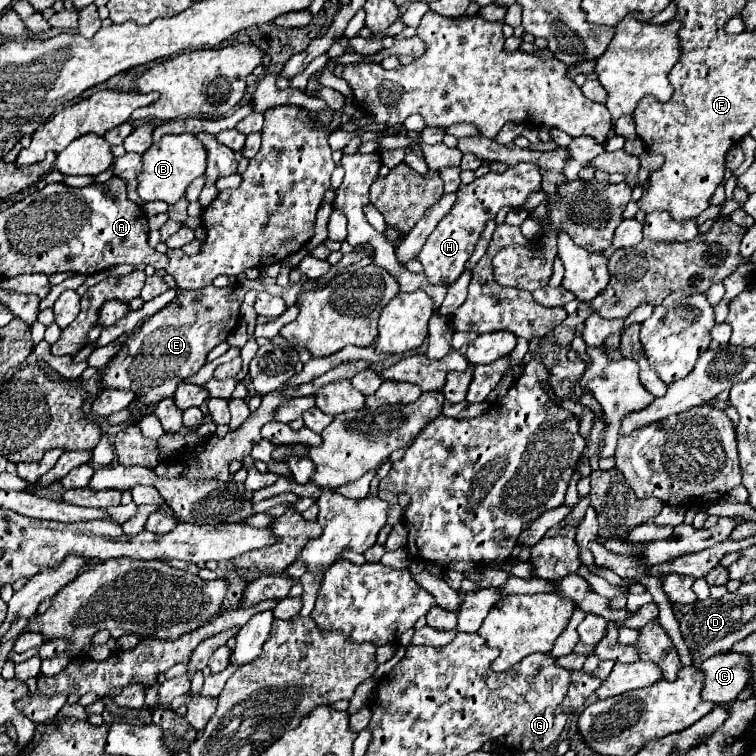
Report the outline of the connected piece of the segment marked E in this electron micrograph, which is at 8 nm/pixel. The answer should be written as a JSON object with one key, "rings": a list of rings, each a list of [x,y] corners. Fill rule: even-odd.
{"rings":[[[232,285],[232,287],[204,287],[200,291],[176,291],[176,297],[158,313],[154,313],[152,317],[148,317],[148,321],[142,325],[142,329],[138,333],[134,333],[134,337],[122,347],[122,351],[106,365],[104,373],[102,373],[102,387],[132,387],[132,391],[140,391],[140,395],[144,395],[144,399],[140,399],[140,403],[132,403],[132,409],[142,407],[144,403],[158,403],[160,399],[172,397],[176,391],[176,385],[184,379],[194,375],[204,363],[206,363],[206,355],[220,345],[222,341],[226,341],[226,337],[232,333],[232,329],[240,323],[240,305],[244,301],[244,287],[240,285]]]}

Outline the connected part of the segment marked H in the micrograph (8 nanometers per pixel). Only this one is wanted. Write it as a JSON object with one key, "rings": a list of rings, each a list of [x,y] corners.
{"rings":[[[518,163],[516,167],[510,167],[506,173],[490,171],[482,177],[474,179],[470,185],[462,187],[456,207],[452,207],[450,215],[446,215],[438,223],[436,231],[426,239],[424,247],[416,255],[416,259],[424,267],[428,281],[432,285],[440,285],[442,281],[448,281],[452,285],[464,271],[466,261],[472,257],[486,221],[496,217],[496,213],[504,205],[512,205],[514,209],[522,207],[526,203],[528,195],[538,189],[540,189],[540,169],[534,163]]]}

